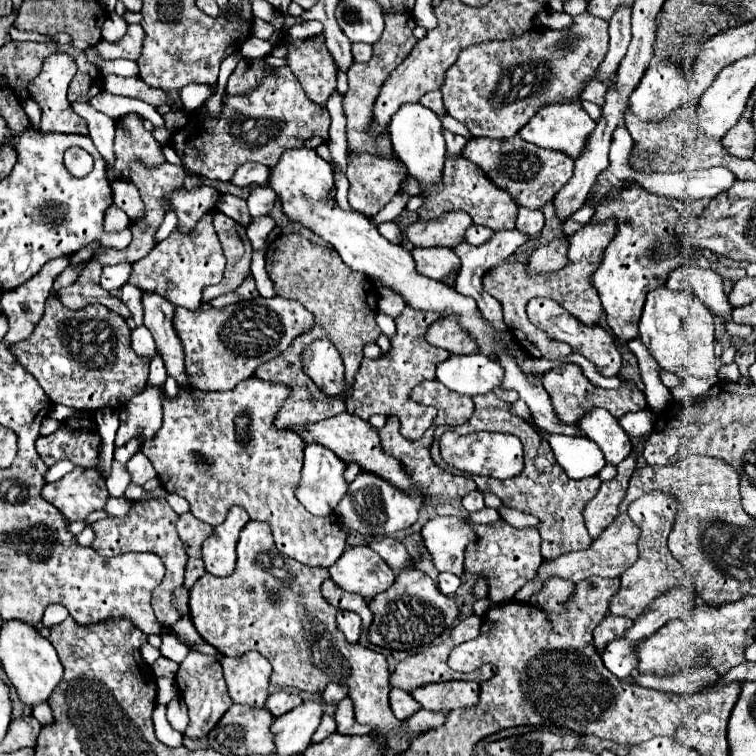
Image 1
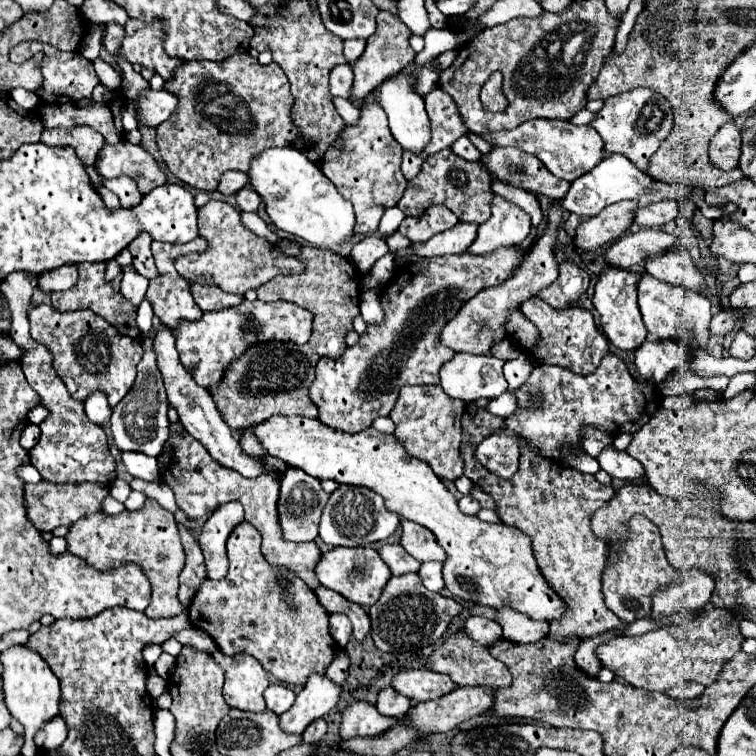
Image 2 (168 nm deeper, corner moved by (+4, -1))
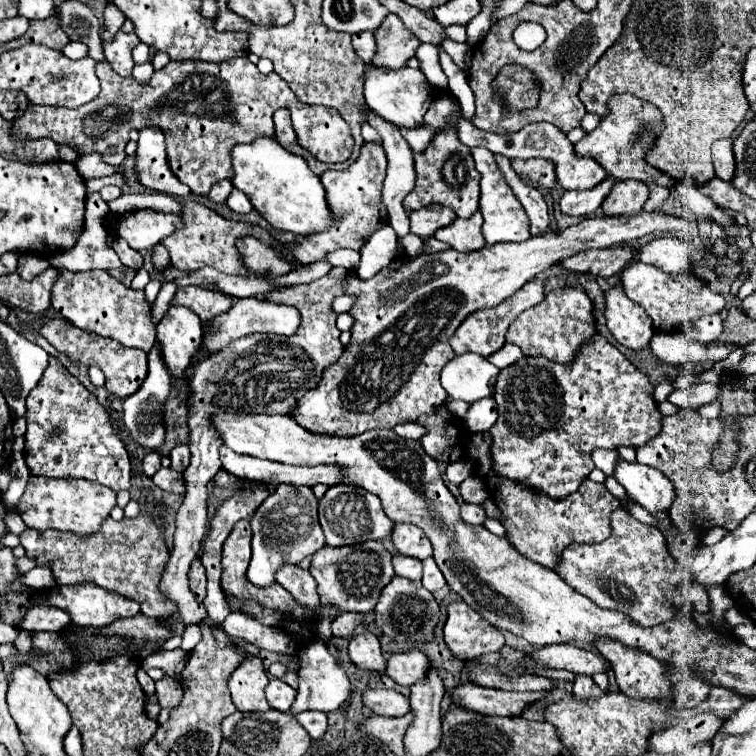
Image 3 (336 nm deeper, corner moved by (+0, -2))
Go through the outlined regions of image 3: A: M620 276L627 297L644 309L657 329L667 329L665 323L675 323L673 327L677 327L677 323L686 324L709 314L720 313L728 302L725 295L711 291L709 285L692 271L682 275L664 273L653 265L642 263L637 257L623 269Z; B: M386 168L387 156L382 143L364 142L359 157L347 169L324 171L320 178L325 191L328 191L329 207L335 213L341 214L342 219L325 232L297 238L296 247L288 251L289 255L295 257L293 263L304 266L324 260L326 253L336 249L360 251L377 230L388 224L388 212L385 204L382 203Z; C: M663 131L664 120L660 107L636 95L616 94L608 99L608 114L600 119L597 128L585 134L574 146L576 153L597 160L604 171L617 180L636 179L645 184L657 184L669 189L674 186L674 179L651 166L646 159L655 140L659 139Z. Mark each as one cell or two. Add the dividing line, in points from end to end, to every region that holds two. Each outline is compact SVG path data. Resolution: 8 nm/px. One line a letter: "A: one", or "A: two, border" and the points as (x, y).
A: one
B: one
C: one

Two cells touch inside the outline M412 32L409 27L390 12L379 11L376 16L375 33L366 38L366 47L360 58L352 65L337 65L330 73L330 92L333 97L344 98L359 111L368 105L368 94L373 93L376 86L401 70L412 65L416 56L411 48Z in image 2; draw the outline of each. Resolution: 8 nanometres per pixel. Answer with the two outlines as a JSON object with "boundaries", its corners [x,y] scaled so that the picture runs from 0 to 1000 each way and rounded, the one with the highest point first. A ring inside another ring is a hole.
{"boundaries":[[[[501,15],[497,21],[496,44],[484,50],[480,71],[466,85],[468,95],[466,127],[468,130],[485,130],[487,124],[493,123],[496,115],[508,108],[511,103],[516,103],[545,86],[550,70],[542,60],[544,48],[545,42],[541,36],[526,21],[520,21],[516,16]]],[[[446,86],[437,97],[437,122],[440,128],[455,130],[464,135],[475,147],[487,139],[487,131],[468,130],[466,127],[466,114],[468,108],[468,95],[466,86]]]]}

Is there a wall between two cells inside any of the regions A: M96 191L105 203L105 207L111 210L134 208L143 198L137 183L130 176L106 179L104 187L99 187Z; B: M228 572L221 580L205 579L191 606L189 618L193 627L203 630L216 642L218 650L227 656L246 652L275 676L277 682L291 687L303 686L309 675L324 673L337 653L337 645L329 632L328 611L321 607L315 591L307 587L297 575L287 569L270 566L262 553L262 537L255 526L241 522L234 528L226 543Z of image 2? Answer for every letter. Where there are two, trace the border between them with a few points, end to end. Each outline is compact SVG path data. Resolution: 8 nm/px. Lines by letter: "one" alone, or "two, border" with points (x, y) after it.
A: two, border (104, 187), (110, 189), (118, 197), (122, 208)
B: one

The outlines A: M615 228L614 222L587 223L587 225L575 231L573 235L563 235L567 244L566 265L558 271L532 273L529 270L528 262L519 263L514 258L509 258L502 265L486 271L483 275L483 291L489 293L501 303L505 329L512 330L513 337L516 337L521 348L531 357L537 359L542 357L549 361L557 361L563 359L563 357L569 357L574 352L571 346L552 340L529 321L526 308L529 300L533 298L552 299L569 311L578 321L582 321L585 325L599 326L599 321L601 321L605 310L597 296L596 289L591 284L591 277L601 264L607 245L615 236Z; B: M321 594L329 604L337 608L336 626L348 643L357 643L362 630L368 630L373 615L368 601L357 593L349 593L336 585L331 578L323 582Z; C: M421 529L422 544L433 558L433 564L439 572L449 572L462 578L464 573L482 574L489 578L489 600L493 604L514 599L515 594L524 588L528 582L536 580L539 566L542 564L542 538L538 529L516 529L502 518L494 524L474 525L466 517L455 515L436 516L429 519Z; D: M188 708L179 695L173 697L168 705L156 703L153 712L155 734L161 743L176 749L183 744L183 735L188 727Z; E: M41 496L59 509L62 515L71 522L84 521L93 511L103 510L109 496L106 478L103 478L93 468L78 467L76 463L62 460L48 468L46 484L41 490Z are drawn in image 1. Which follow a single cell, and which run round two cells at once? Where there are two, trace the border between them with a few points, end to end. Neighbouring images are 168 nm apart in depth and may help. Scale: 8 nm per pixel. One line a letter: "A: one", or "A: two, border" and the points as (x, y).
A: one
B: two, border (338, 610), (346, 609), (356, 612), (360, 616), (362, 629)
C: two, border (470, 523), (477, 538), (464, 551), (463, 565), (465, 572)
D: two, border (166, 705), (166, 719), (176, 730), (183, 734)
E: two, border (78, 467), (70, 470), (57, 480), (46, 483)

